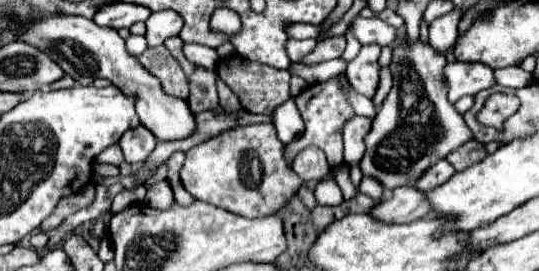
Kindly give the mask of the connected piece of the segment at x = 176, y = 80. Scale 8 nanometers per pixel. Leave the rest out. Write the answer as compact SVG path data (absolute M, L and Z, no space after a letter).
M157 46L157 48L147 48L141 56L139 62L161 80L163 88L167 94L177 96L187 100L189 96L189 82L181 70L181 66L177 64L177 60L173 60L173 56L169 56L169 50L165 46Z

